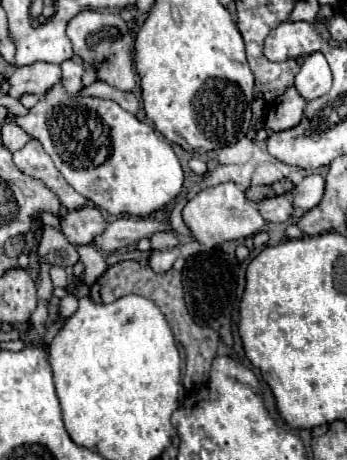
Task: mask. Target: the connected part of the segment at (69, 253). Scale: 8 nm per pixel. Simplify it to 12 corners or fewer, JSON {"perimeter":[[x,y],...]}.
{"perimeter":[[43,226],[39,258],[71,268],[77,248],[53,226]]}

